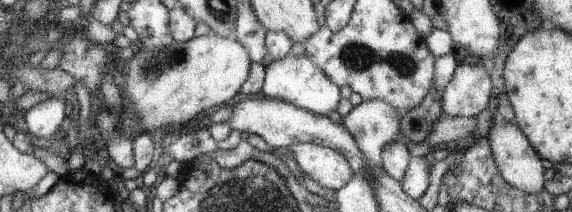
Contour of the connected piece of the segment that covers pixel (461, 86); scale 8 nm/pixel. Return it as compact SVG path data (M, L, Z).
M462 62L440 97L442 110L452 117L475 118L490 102L493 91L491 75L481 64Z

